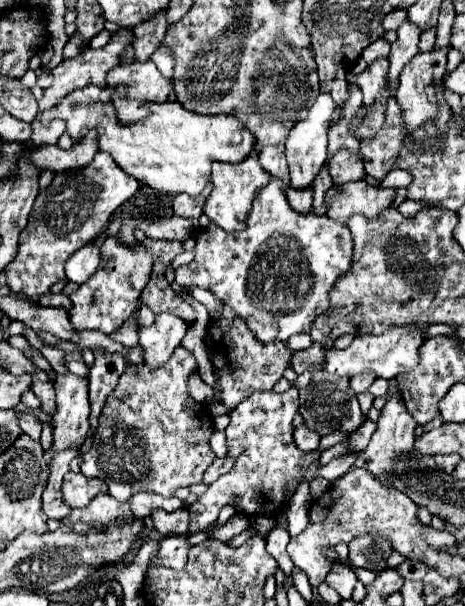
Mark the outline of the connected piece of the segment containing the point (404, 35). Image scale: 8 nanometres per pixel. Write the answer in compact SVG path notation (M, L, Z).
M408 20L398 28L398 40L392 44L392 50L388 54L390 68L388 68L386 82L392 88L392 94L398 88L398 76L402 68L412 60L412 56L418 54L418 38L420 38L420 32Z

